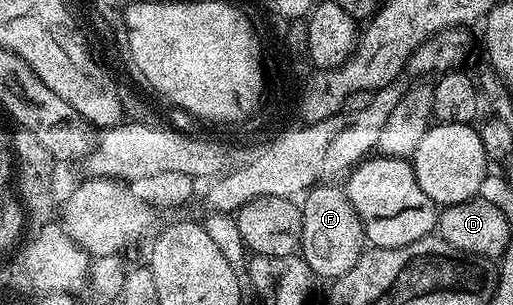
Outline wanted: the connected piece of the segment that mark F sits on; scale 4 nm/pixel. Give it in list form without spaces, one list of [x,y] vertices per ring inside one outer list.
[[[334,183],[318,184],[302,197],[303,239],[301,255],[316,277],[324,276],[327,282],[334,282],[349,270],[353,270],[365,251],[363,223],[353,210],[346,191]]]

